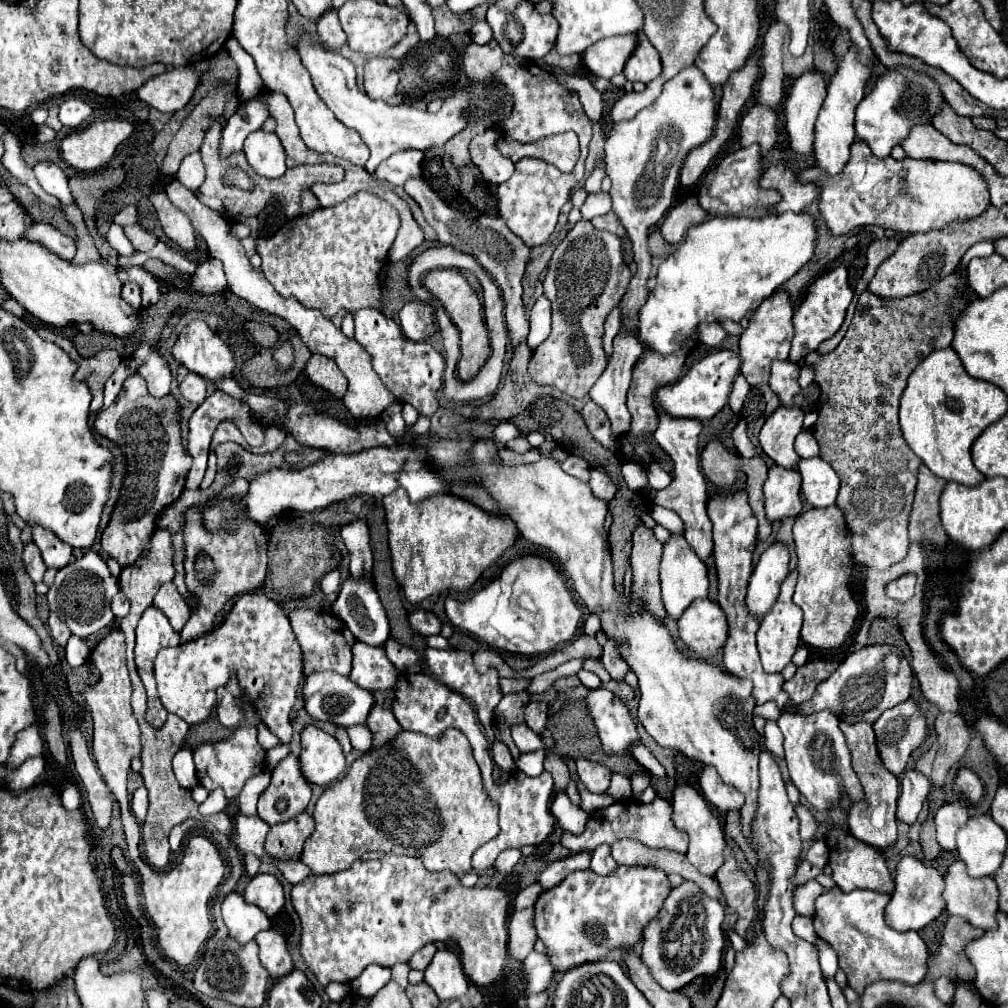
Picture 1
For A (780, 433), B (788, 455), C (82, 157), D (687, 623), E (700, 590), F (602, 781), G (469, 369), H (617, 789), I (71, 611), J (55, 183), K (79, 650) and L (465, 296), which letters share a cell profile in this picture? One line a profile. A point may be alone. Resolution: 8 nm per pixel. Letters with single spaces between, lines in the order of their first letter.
A B
C
D
E
F
G L
H
I
J
K

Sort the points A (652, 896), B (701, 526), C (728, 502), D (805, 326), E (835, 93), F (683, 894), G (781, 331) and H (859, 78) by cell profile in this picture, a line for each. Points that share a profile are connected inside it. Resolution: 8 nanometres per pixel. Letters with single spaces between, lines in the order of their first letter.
A
B
C
D
E H
F
G

